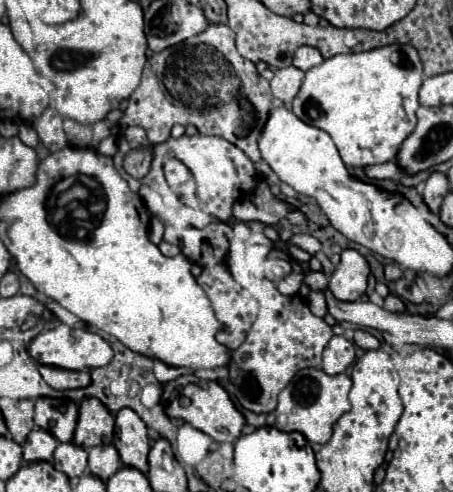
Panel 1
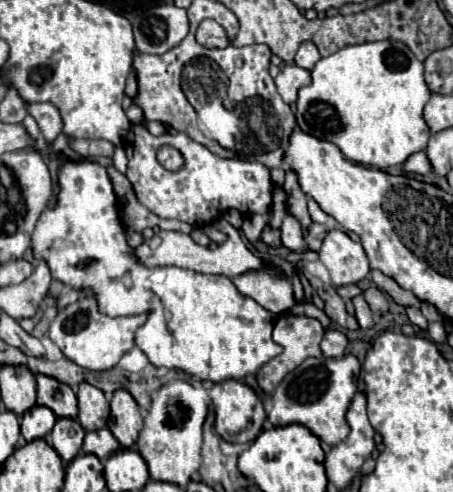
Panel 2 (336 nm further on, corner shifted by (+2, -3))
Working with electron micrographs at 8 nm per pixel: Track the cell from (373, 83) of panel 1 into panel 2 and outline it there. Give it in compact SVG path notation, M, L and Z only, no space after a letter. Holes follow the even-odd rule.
M396 40L354 44L344 46L316 62L312 70L312 84L298 92L296 120L302 132L336 144L348 160L386 170L390 166L402 166L408 156L426 148L430 128L422 116L422 110L428 98L430 90L424 82L424 64L414 58L406 44Z

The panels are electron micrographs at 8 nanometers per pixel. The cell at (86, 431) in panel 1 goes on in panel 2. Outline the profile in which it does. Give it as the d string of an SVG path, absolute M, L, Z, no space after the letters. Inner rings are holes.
M82 382L78 388L78 422L84 430L100 430L108 424L110 404L104 398L104 392L88 382Z

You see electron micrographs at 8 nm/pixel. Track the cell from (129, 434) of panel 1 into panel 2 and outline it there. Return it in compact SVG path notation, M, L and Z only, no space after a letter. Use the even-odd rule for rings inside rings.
M116 390L110 402L110 432L116 436L120 446L130 448L138 440L138 432L142 428L142 416L136 400L128 390Z

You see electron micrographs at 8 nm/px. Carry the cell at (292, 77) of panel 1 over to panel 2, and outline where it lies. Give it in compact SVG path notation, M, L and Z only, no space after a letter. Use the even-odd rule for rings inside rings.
M286 64L282 66L280 74L276 76L276 88L278 88L278 94L282 96L282 100L286 104L292 104L298 96L298 90L302 86L308 86L310 84L310 70L304 70L296 64Z

